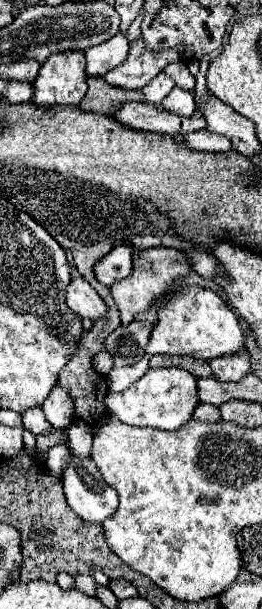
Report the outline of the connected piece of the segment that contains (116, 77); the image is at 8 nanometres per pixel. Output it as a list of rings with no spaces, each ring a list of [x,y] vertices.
[[[135,40],[131,42],[127,60],[121,66],[109,70],[103,78],[109,84],[125,88],[125,90],[141,90],[173,60],[181,60],[179,48],[151,52],[143,46],[143,40]]]

